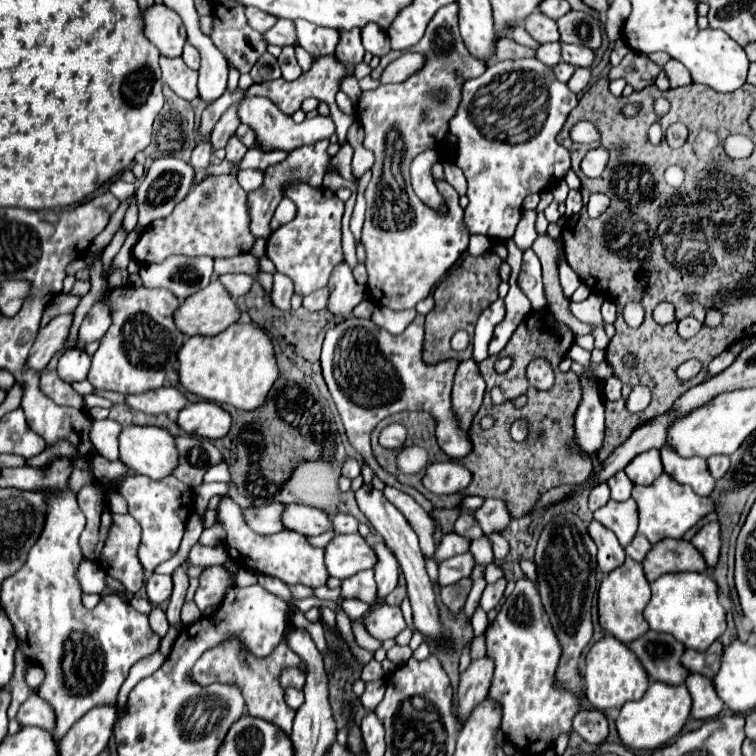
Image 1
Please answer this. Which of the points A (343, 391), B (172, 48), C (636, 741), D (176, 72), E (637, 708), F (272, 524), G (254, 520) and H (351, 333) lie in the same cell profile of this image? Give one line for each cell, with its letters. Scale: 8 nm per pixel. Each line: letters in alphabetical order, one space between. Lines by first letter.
A H
B
C E
D
F G

